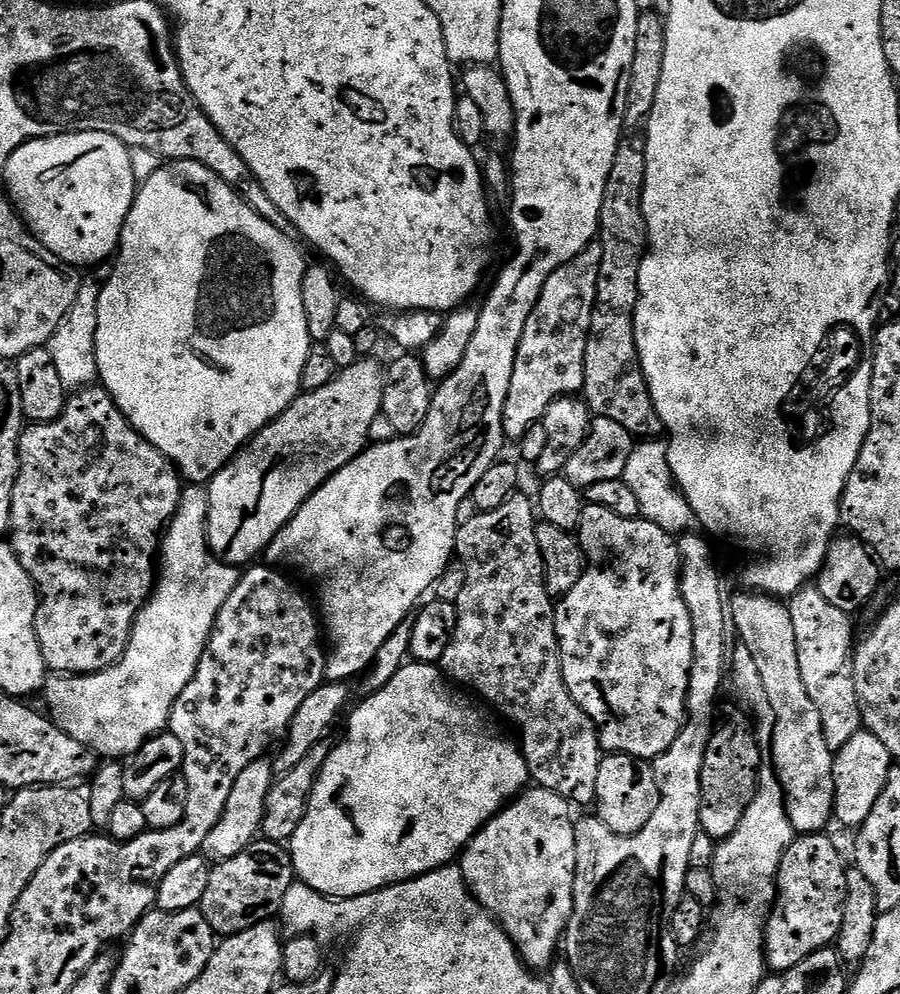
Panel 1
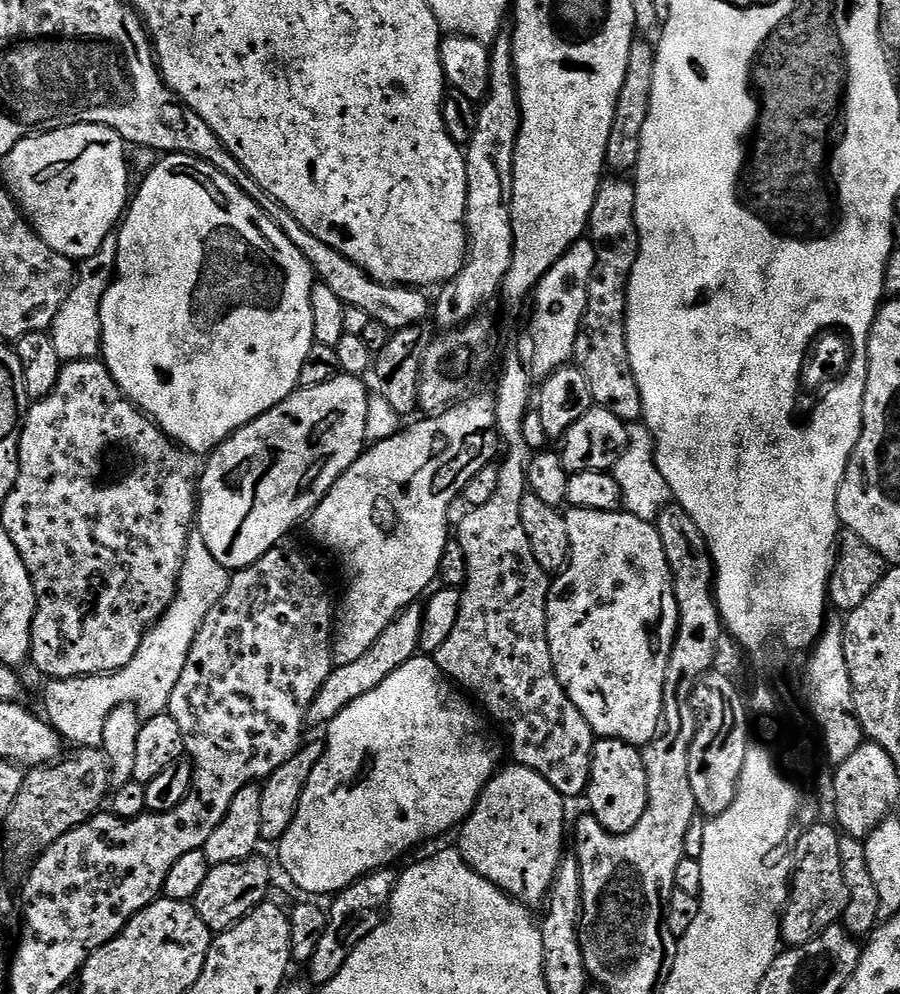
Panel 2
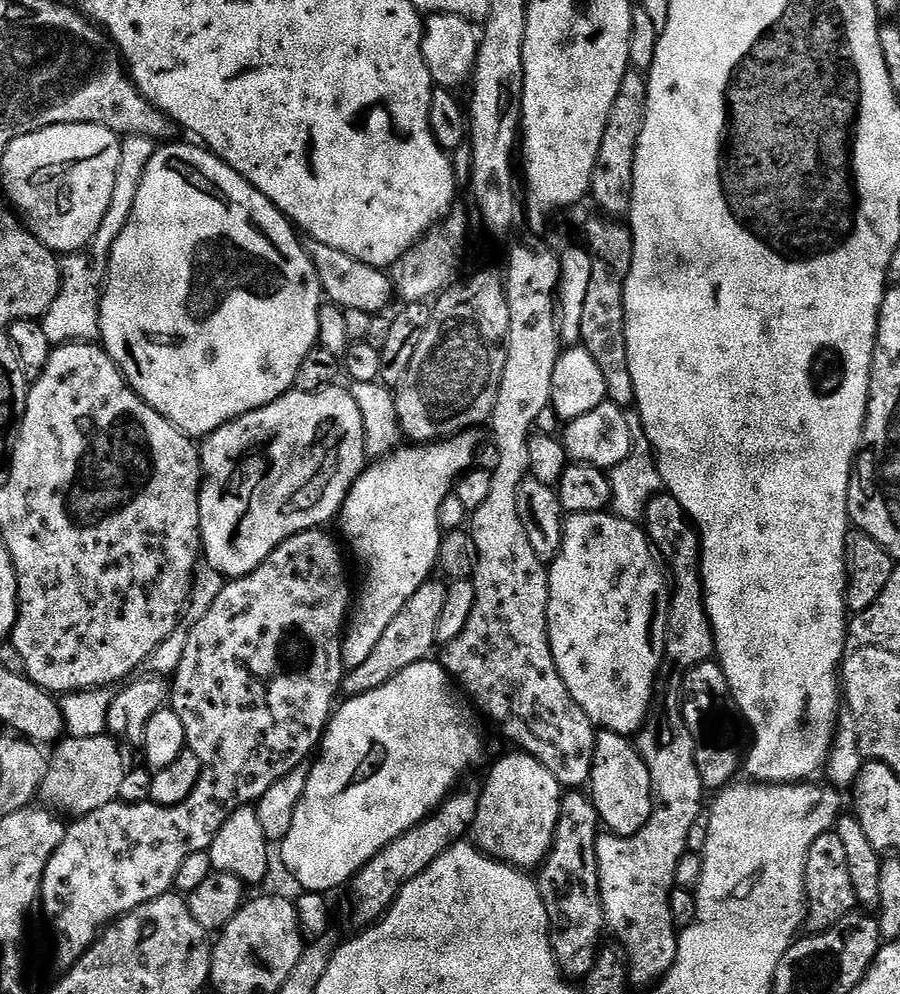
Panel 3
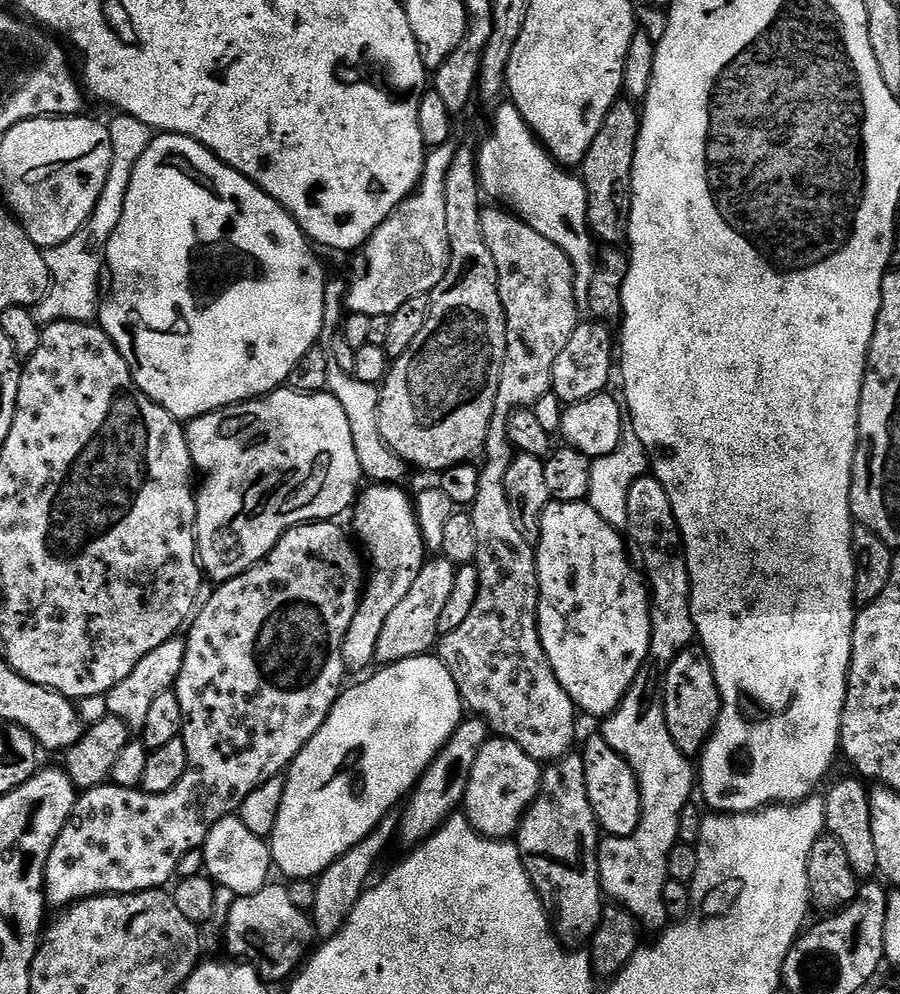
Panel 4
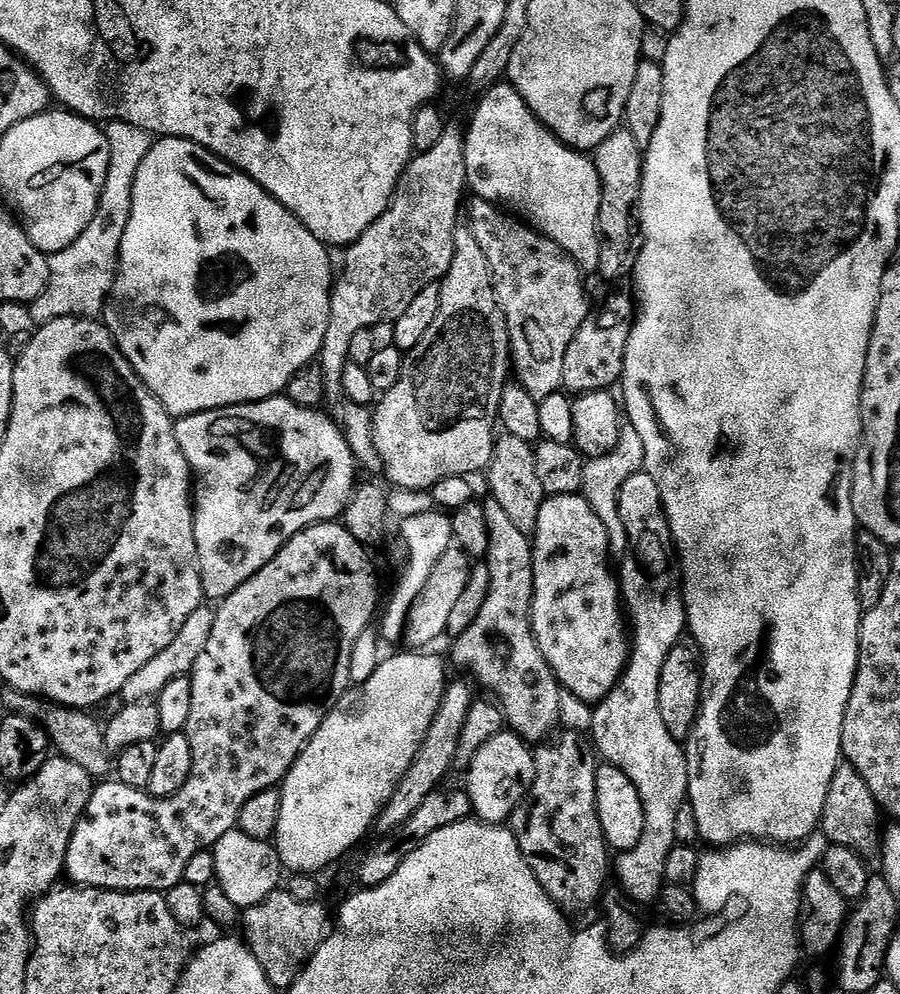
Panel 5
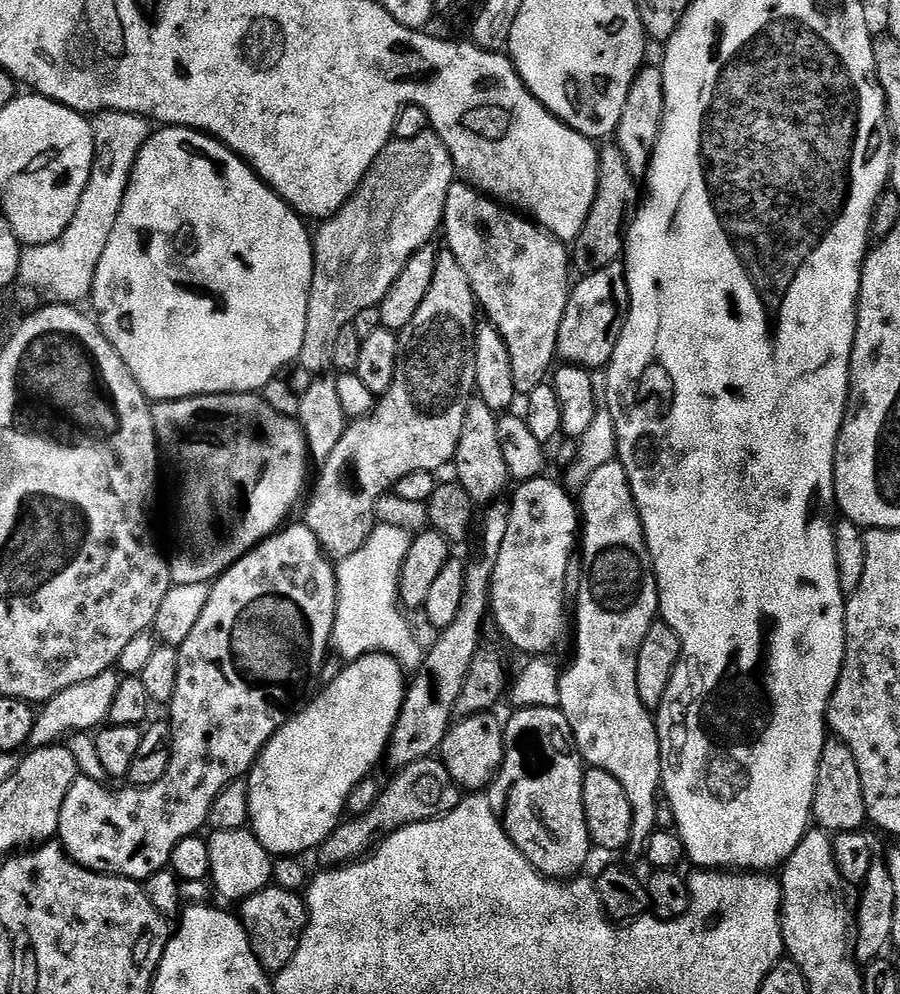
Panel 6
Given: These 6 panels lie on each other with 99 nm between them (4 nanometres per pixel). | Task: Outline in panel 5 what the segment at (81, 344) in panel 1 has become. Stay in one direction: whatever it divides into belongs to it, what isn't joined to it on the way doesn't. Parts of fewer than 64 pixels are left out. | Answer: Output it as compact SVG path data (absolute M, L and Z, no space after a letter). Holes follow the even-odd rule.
M112 122L107 125L108 173L100 201L92 221L82 230L72 245L61 252L51 253L50 279L46 291L39 297L38 305L48 314L79 314L96 318L104 308L104 299L109 299L116 279L122 234L132 205L132 187L138 166L150 147L149 133L127 122Z

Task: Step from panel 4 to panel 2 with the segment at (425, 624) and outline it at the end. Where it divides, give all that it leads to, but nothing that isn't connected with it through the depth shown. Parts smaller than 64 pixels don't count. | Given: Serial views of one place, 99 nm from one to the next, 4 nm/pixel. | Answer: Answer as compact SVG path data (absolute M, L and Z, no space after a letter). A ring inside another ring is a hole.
M415 604L405 608L396 621L380 635L378 642L374 642L374 646L370 646L370 650L358 658L358 662L333 667L330 678L326 678L322 690L318 690L314 698L312 709L308 712L308 724L331 724L334 718L338 718L338 714L342 714L342 710L346 710L346 706L350 706L350 702L362 698L362 694L370 694L370 690L382 686L382 682L386 682L394 670L410 662L419 653L422 625L423 607Z

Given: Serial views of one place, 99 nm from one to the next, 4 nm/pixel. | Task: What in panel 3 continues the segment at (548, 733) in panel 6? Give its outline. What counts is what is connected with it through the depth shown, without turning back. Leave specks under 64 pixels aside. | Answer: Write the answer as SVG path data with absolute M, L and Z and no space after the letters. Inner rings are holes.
M569 791L560 805L555 832L551 834L551 845L538 868L538 883L548 915L552 953L561 973L568 978L582 978L590 974L590 966L596 961L601 943L600 932L605 931L600 879L596 869L597 835L598 817L591 799L583 791Z

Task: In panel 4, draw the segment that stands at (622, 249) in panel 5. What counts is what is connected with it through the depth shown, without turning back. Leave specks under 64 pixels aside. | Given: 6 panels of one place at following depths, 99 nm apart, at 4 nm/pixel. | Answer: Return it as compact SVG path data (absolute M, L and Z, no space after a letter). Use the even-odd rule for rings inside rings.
M631 99L617 100L606 114L606 122L602 122L602 130L598 130L598 138L594 138L582 165L582 179L588 191L588 223L595 239L605 240L608 246L619 245L619 240L623 241L628 234L628 221L632 215L632 171L641 119L641 113Z

